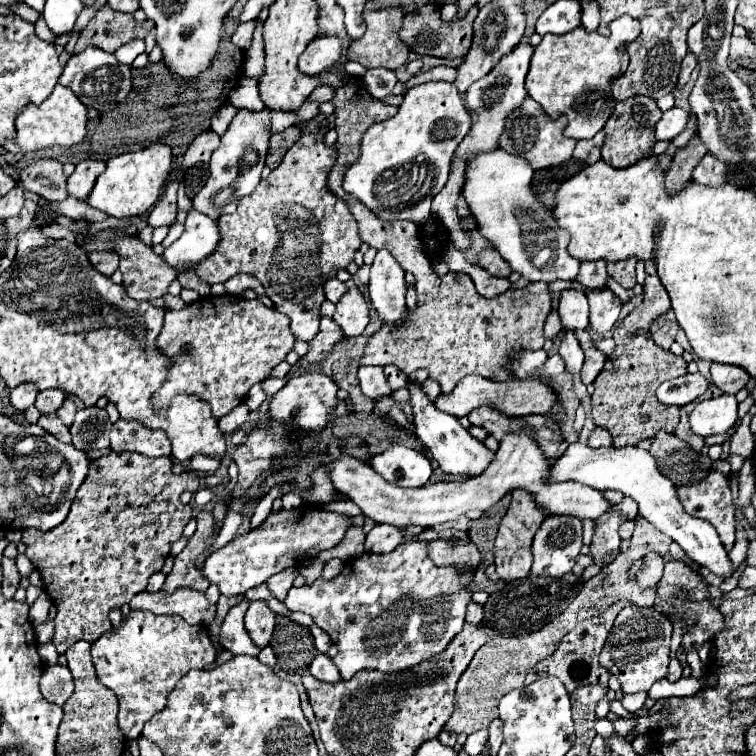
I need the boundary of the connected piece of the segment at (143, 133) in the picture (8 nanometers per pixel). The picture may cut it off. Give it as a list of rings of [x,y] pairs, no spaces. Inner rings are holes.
[[[230,11],[230,15],[224,19],[224,37],[218,45],[216,57],[212,65],[202,71],[194,81],[186,81],[184,77],[174,75],[170,69],[166,69],[164,61],[146,65],[144,69],[132,69],[132,89],[128,93],[128,99],[120,103],[112,113],[104,113],[98,119],[88,121],[88,133],[82,143],[76,143],[74,147],[48,147],[44,153],[32,151],[24,155],[24,165],[28,165],[32,159],[40,157],[52,157],[60,163],[78,163],[80,159],[102,159],[108,161],[114,155],[126,153],[126,151],[138,151],[142,147],[148,147],[150,143],[164,143],[172,149],[174,157],[180,157],[186,153],[192,139],[204,131],[210,129],[210,117],[214,111],[218,111],[222,105],[228,103],[230,89],[240,81],[242,77],[242,65],[244,65],[244,51],[232,45],[230,35],[234,33],[238,19],[238,11]]]

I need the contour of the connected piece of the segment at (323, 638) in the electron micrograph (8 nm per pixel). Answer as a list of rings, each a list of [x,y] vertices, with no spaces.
[[[312,627],[312,637],[314,637],[314,643],[316,643],[316,649],[320,651],[320,653],[326,653],[328,649],[330,649],[330,645],[332,645],[332,641],[330,641],[330,637],[328,637],[328,633],[324,631],[324,629],[320,629],[320,627]]]

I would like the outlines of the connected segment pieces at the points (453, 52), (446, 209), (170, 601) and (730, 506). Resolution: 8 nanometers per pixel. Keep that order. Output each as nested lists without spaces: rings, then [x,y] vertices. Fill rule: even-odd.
[[[426,3],[404,15],[402,27],[400,27],[400,39],[410,47],[412,53],[418,53],[418,55],[434,55],[434,57],[446,57],[446,59],[464,57],[464,53],[468,53],[468,45],[472,43],[472,21],[476,13],[478,13],[478,5],[472,5],[462,19],[448,23],[448,21],[442,21],[438,5]]]
[[[452,163],[448,183],[444,185],[444,189],[432,201],[432,213],[450,231],[450,241],[456,245],[456,249],[468,247],[468,237],[464,237],[464,233],[462,233],[462,229],[458,225],[460,219],[456,215],[456,199],[460,195],[460,187],[462,187],[462,181],[464,181],[462,171],[464,171],[462,163]]]
[[[180,587],[174,593],[142,591],[130,601],[132,611],[150,611],[156,615],[180,615],[190,625],[208,625],[214,621],[216,605],[210,605],[204,593]]]
[[[712,471],[696,485],[678,485],[676,495],[688,515],[714,525],[726,551],[734,547],[734,497],[726,475]]]

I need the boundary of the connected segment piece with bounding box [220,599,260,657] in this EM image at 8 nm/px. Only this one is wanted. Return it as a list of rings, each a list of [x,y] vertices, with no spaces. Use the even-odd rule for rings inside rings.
[[[242,599],[238,605],[234,605],[220,629],[220,643],[224,649],[232,651],[234,655],[250,655],[256,657],[260,653],[260,647],[254,645],[254,641],[250,639],[246,627],[244,627],[244,613],[248,609],[250,601]]]

